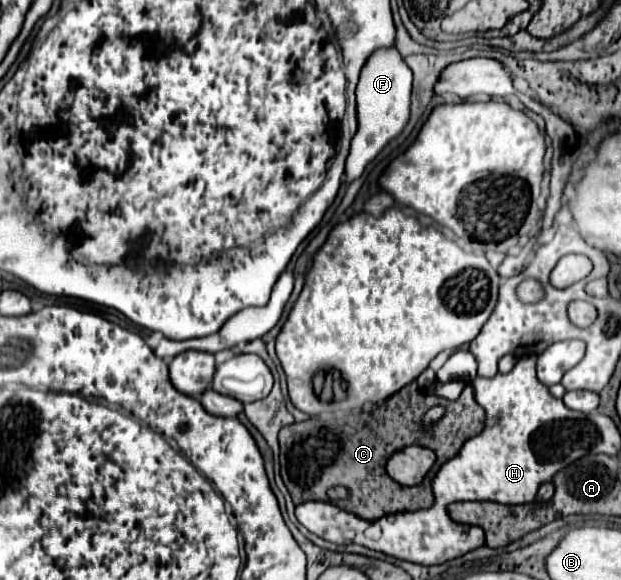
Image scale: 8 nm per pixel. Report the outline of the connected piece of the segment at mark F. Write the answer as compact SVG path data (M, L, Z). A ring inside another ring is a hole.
M396 48L376 50L368 58L356 88L358 132L352 138L352 148L346 160L346 184L358 180L364 174L366 166L386 148L386 144L404 130L410 118L410 90L412 90L412 70L406 66Z

